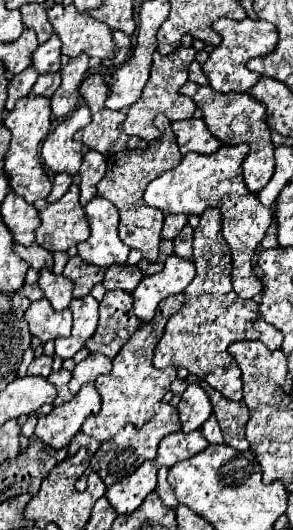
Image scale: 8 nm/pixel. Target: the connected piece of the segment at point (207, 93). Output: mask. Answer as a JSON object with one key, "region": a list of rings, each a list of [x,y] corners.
{"region":[[[186,82],[180,92],[184,96],[190,96],[196,106],[202,110],[202,118],[208,124],[208,128],[214,132],[216,138],[220,138],[224,144],[248,144],[250,146],[250,154],[244,160],[244,182],[248,186],[250,192],[260,192],[268,180],[272,178],[272,172],[276,168],[274,162],[274,144],[270,140],[270,128],[266,124],[266,108],[256,100],[250,98],[250,94],[220,94],[216,90],[212,90],[210,86],[198,86],[196,82]]]}

